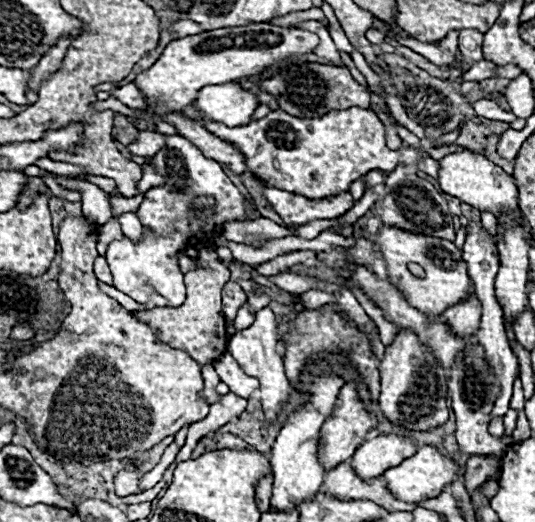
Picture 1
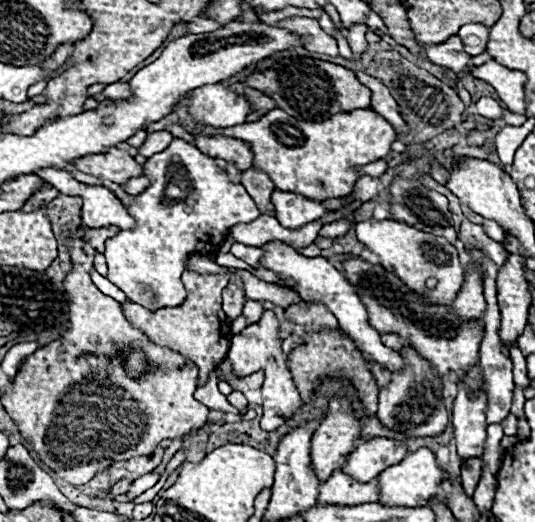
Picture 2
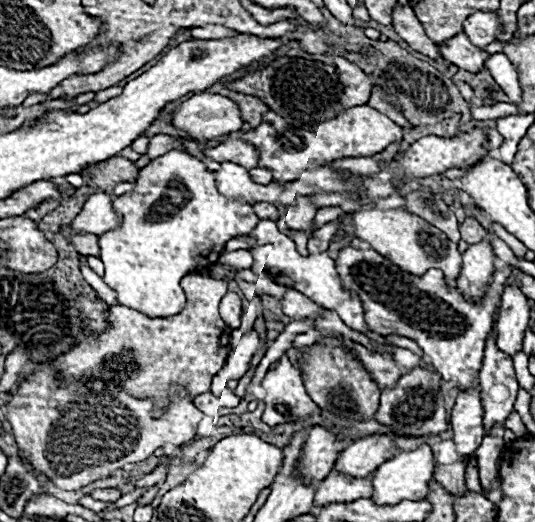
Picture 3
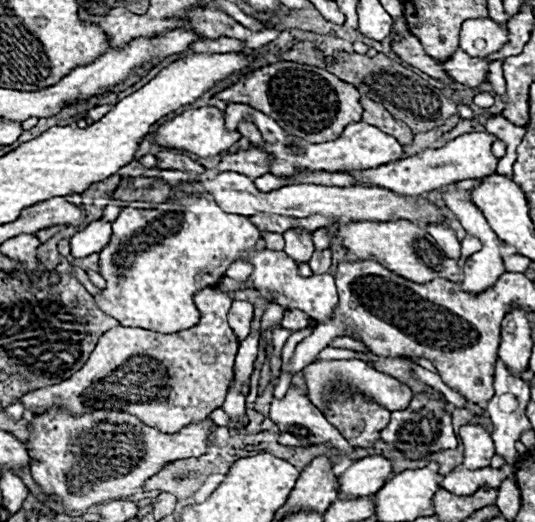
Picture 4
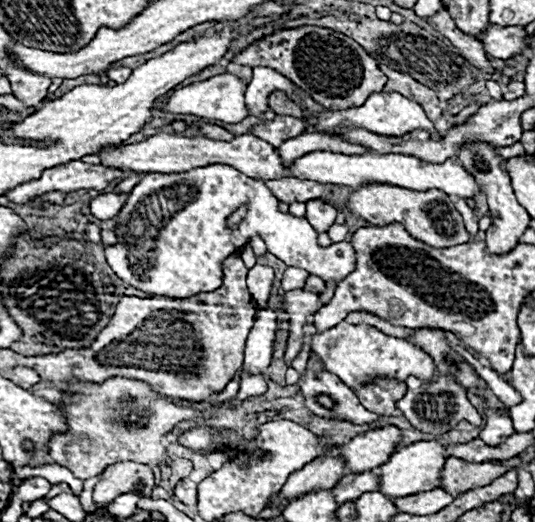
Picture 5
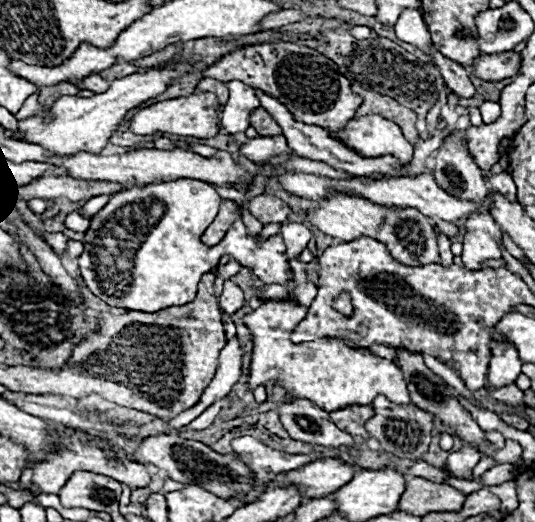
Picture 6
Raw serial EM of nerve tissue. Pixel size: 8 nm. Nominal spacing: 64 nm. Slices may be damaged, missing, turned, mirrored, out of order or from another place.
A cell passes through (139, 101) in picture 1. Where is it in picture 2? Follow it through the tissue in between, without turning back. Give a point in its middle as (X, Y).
(118, 90)

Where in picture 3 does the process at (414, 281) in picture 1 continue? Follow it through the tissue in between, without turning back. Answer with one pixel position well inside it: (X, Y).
(408, 241)

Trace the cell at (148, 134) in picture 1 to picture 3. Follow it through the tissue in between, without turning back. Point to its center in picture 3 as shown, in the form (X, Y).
(161, 144)

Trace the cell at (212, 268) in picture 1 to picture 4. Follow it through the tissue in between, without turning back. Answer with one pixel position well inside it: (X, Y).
(170, 381)

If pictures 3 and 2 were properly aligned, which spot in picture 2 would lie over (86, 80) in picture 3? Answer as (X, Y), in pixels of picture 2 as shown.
(88, 74)

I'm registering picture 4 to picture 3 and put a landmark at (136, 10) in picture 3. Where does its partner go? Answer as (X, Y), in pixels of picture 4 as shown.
(130, 26)

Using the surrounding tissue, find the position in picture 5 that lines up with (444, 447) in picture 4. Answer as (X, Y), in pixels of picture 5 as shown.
(462, 418)

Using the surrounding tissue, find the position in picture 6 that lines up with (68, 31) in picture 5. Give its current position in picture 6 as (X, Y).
(48, 43)

